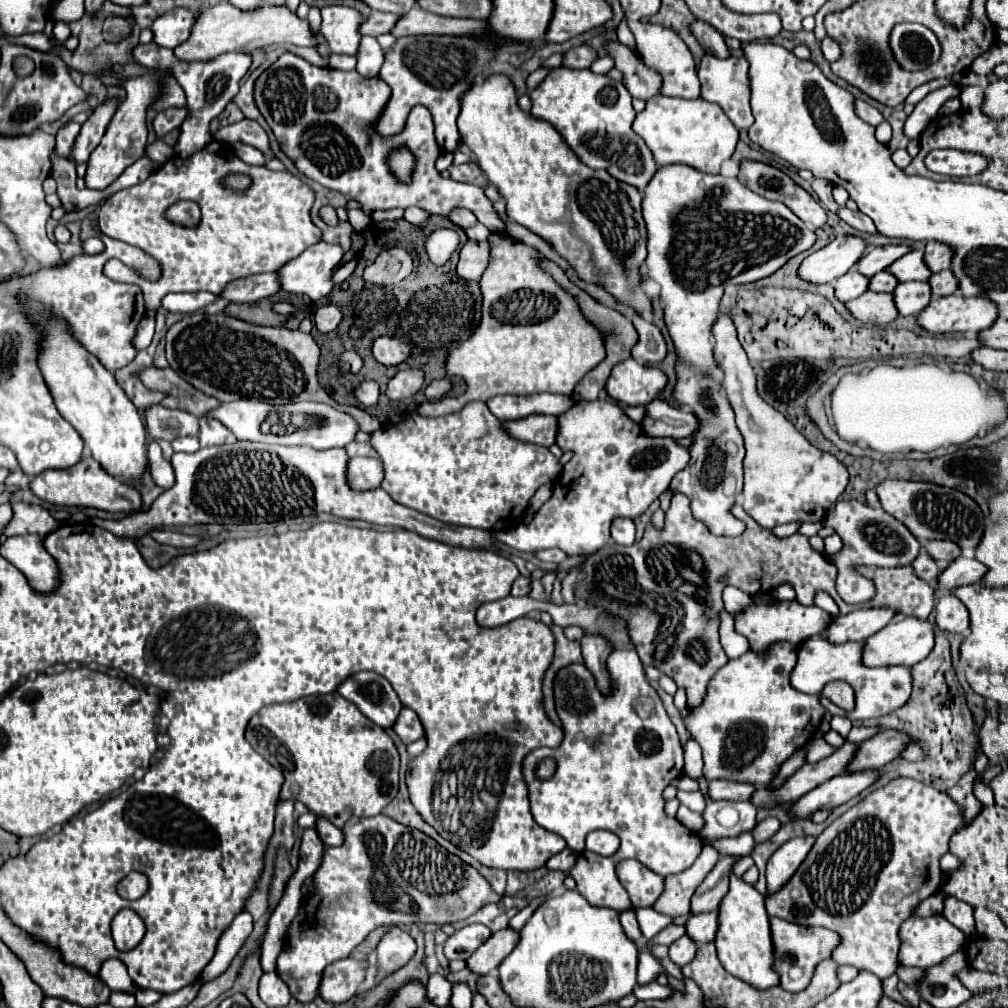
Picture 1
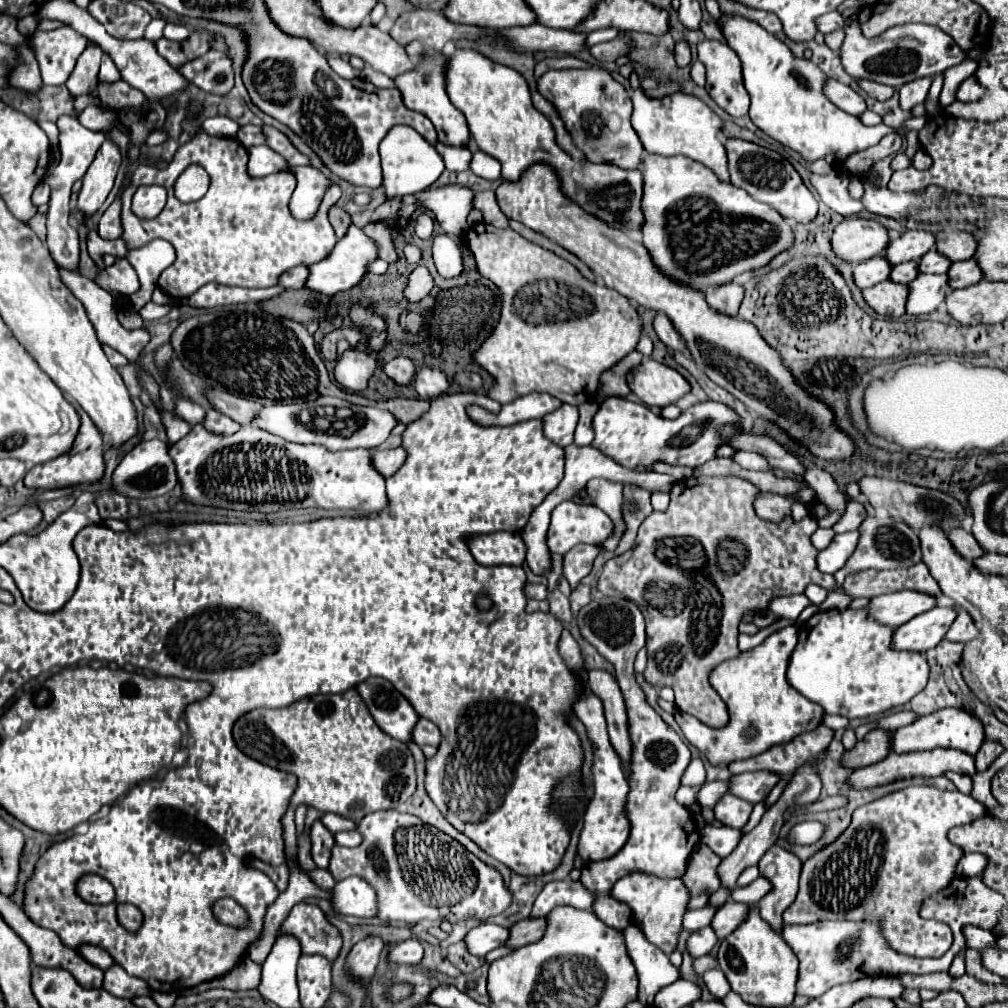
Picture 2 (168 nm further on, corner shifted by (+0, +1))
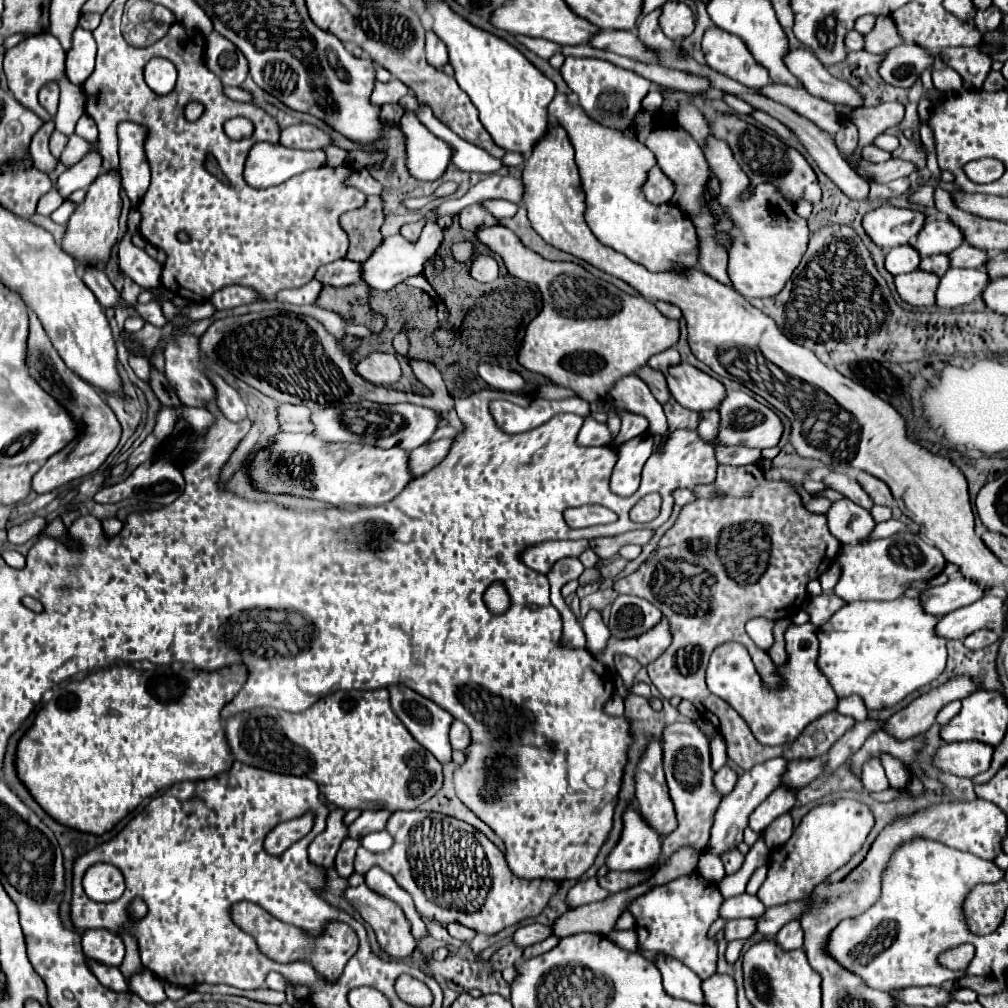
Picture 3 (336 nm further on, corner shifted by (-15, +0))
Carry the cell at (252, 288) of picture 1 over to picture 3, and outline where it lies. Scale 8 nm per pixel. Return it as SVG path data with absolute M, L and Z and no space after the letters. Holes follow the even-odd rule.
M340 259L334 263L322 265L316 273L316 279L322 281L324 285L334 285L334 287L360 283L362 281L362 263Z

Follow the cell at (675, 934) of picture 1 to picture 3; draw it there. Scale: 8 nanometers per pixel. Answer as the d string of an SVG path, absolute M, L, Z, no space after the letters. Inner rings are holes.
M742 893L742 895L736 895L736 897L730 897L722 903L722 911L720 911L720 917L726 917L726 919L738 919L738 917L762 917L766 911L764 903L760 903L760 899L756 895L748 895L748 893Z

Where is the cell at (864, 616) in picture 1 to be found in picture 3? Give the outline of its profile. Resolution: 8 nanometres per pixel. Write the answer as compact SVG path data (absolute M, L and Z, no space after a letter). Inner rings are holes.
M956 573L948 583L926 589L920 599L928 613L946 615L978 601L984 593L986 591L978 583L972 583L970 579L964 579L962 575Z

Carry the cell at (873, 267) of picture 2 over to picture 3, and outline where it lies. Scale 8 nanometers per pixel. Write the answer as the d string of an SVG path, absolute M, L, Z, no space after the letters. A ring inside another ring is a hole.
M900 245L900 247L888 251L888 255L886 255L886 269L892 275L906 273L906 271L918 269L920 259L922 259L920 253L916 249L912 249L912 245Z

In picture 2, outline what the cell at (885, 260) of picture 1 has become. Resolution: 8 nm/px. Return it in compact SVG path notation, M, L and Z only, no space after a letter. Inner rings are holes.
M907 230L885 248L883 256L889 260L891 266L895 266L907 260L919 260L933 246L935 246L935 236L931 232Z

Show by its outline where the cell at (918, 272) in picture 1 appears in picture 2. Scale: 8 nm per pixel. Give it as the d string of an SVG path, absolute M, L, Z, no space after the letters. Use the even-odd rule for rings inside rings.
M935 248L929 250L921 260L919 260L919 272L921 274L945 274L949 270L951 262L943 254L939 254Z

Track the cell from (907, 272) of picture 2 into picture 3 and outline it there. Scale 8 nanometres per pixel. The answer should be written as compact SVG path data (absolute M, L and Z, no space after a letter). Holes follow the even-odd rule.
M934 255L934 257L924 257L922 263L920 263L920 269L926 269L926 271L932 271L936 273L938 277L942 277L948 269L950 269L950 259L948 255Z

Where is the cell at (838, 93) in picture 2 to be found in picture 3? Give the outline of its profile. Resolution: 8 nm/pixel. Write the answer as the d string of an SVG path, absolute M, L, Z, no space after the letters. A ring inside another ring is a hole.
M790 49L784 55L784 63L790 73L800 79L804 89L828 103L842 103L850 107L862 107L862 95L848 83L832 77L828 69L808 49Z

